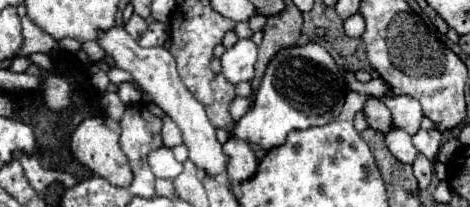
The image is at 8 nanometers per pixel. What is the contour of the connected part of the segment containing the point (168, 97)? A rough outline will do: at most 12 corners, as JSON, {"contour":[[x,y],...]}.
{"contour":[[123,28],[97,44],[181,128],[189,160],[227,170],[203,106],[167,48],[143,48]]}

